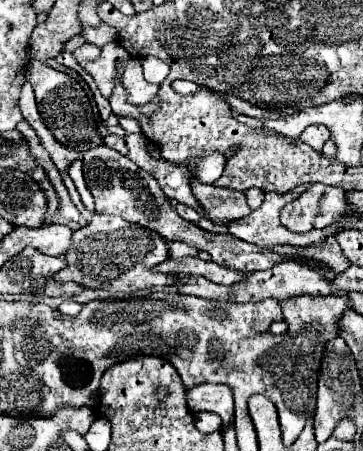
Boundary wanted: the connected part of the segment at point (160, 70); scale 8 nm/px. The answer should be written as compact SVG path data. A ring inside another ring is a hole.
M146 56L142 58L142 66L144 66L144 78L152 84L162 84L162 80L168 76L170 68L166 66L164 60L154 58L154 56Z

